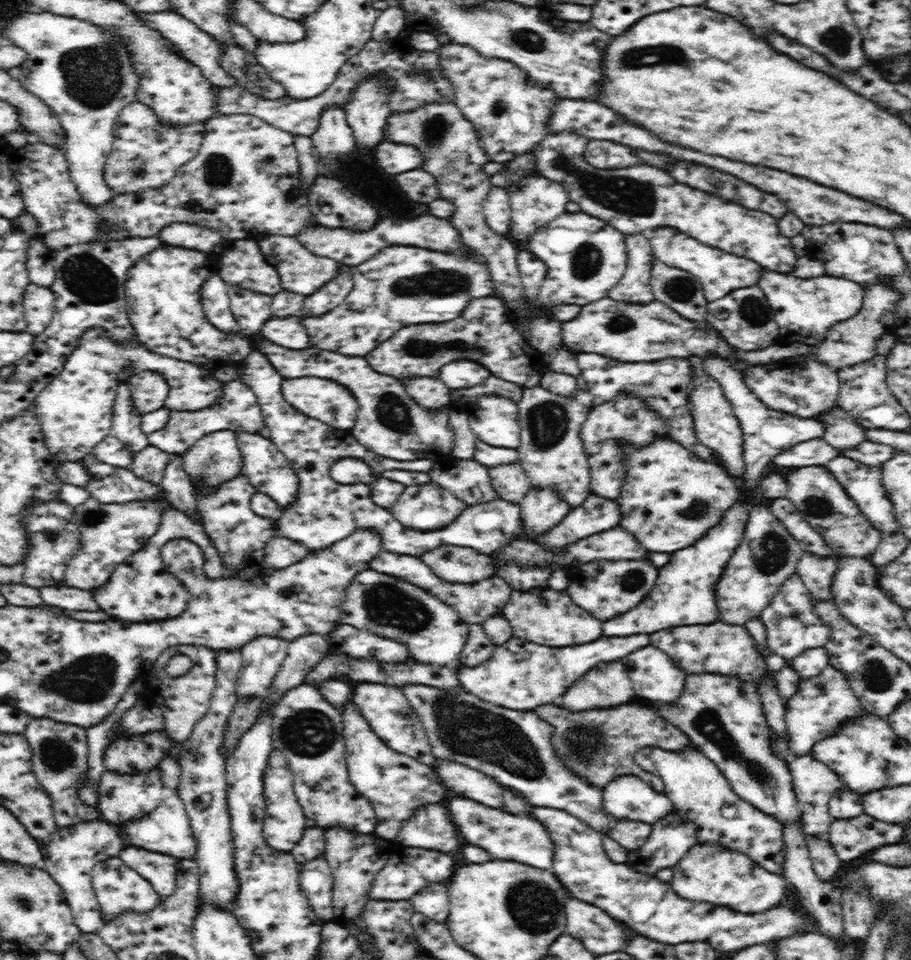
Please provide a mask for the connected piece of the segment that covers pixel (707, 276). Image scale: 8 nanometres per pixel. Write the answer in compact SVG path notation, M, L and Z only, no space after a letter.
M662 227L660 230L654 229L644 234L650 239L650 246L656 260L698 276L703 286L703 294L709 302L724 298L724 295L728 295L734 290L757 285L762 276L764 268L760 264L750 261L746 257L726 254L712 246L704 246L702 242L696 242L696 239L690 238L688 234L684 234L680 230L672 230L672 227Z

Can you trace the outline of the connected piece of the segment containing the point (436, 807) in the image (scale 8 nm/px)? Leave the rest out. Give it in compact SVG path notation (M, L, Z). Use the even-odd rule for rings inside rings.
M443 803L428 804L420 806L414 816L404 822L404 828L400 832L400 840L406 846L416 848L434 848L442 846L442 850L456 850L460 846L458 832L455 824L450 822L448 811ZM430 824L430 826L428 826Z

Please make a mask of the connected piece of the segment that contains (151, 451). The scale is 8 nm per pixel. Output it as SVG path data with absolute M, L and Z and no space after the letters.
M148 445L134 455L126 468L148 482L159 484L168 466L170 454L160 448Z

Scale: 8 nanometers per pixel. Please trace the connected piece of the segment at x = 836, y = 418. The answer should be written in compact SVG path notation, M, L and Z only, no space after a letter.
M834 408L832 412L820 416L818 420L826 424L824 440L836 450L856 448L860 442L864 442L864 430L840 408Z

